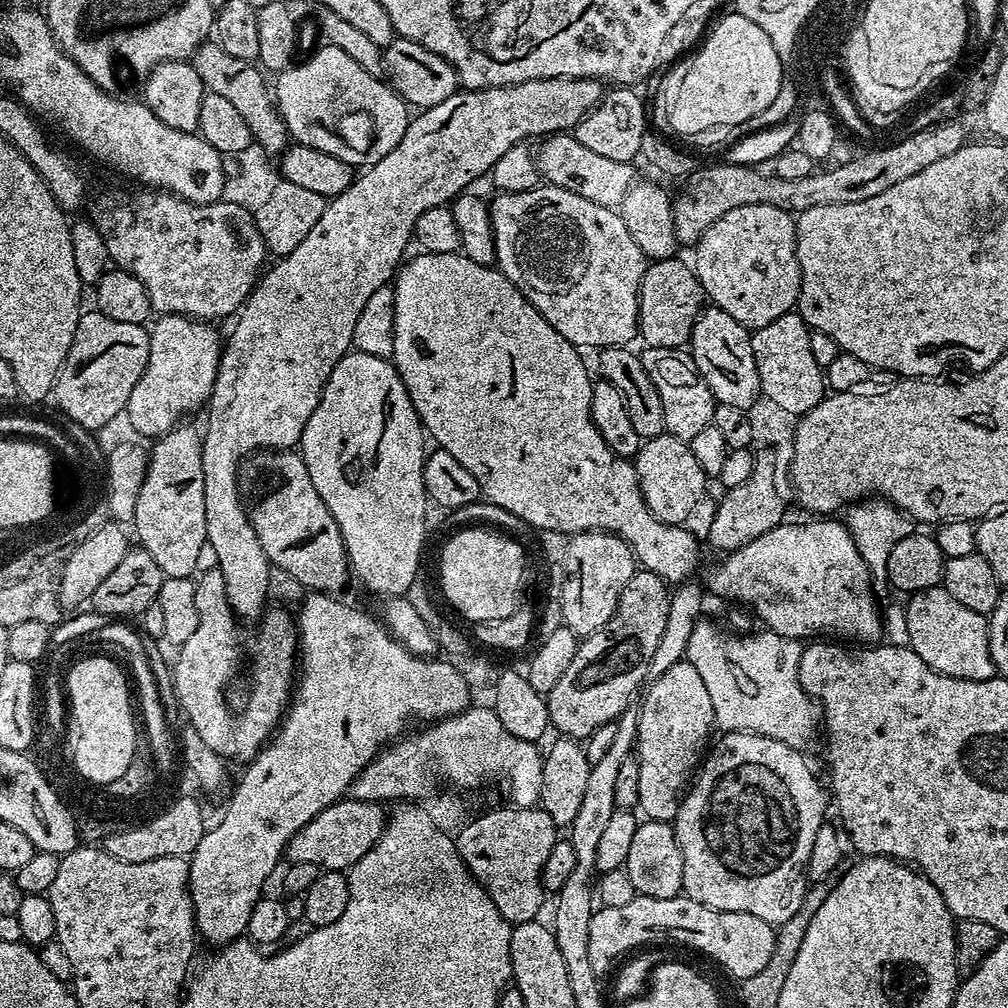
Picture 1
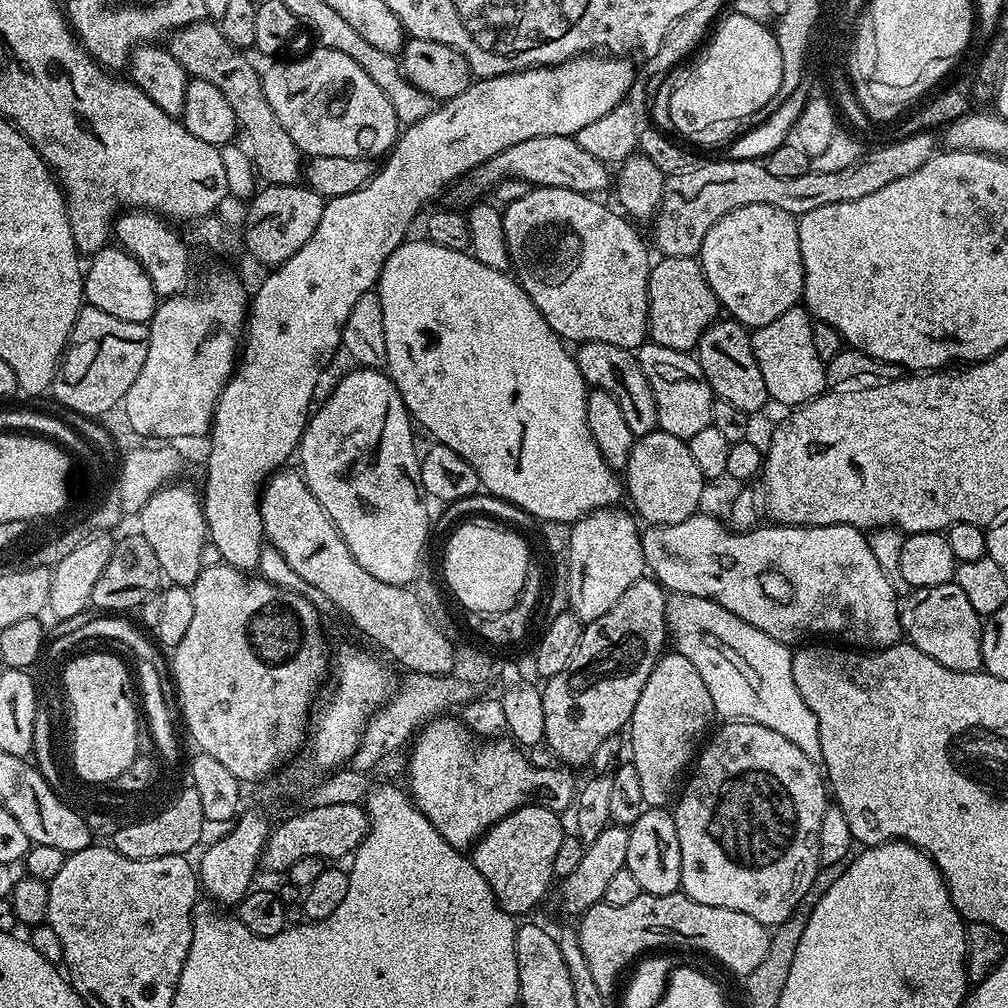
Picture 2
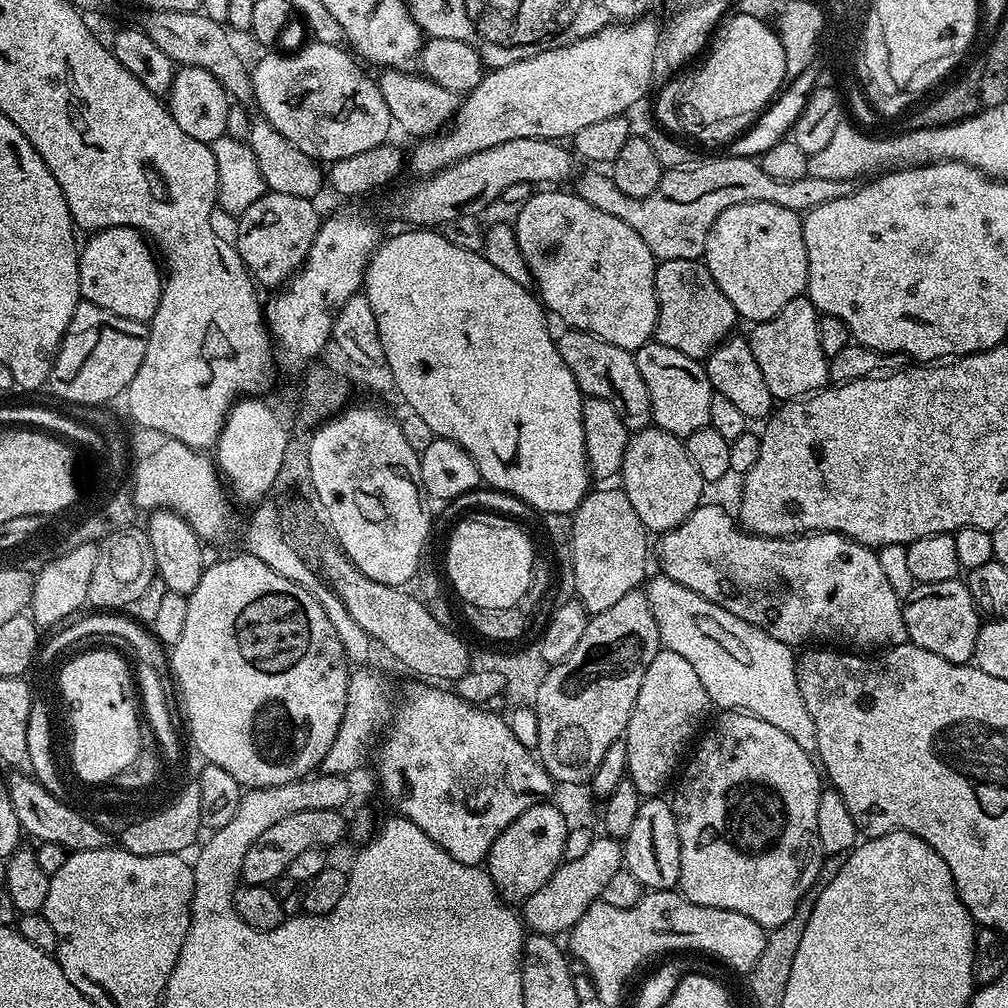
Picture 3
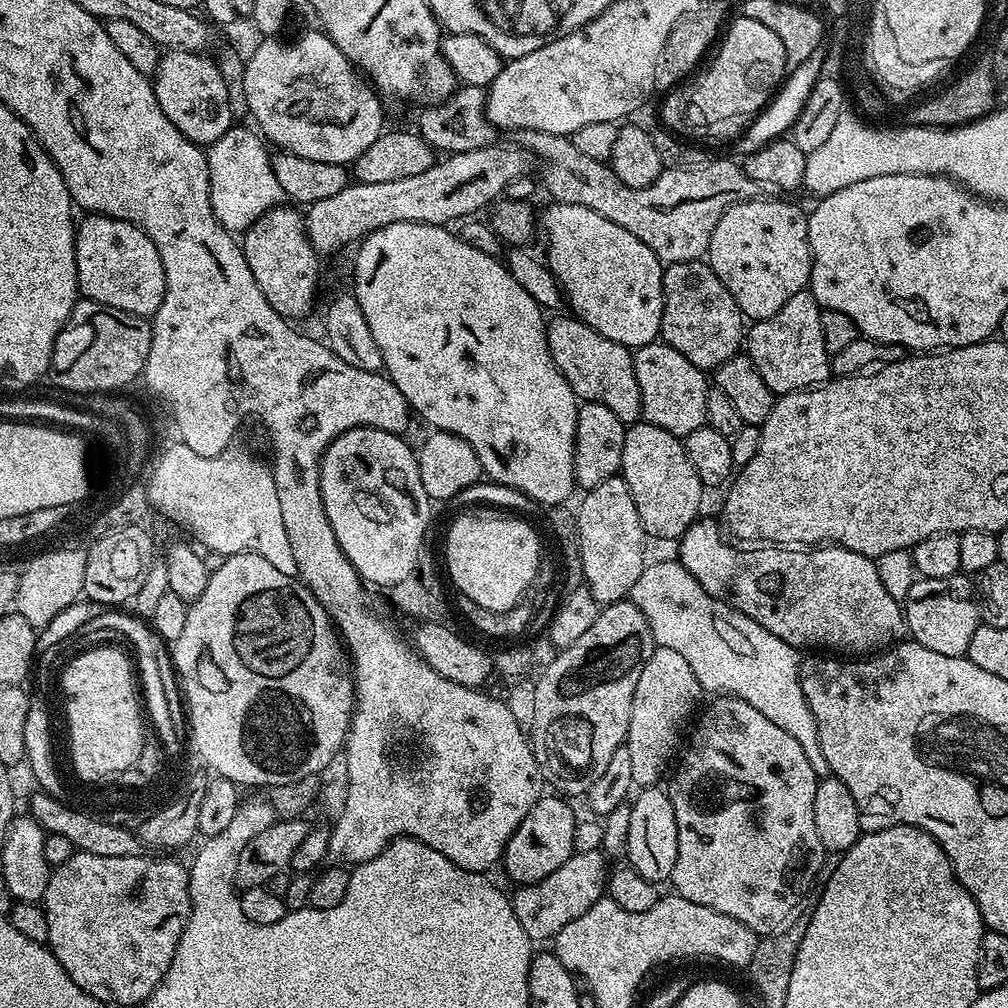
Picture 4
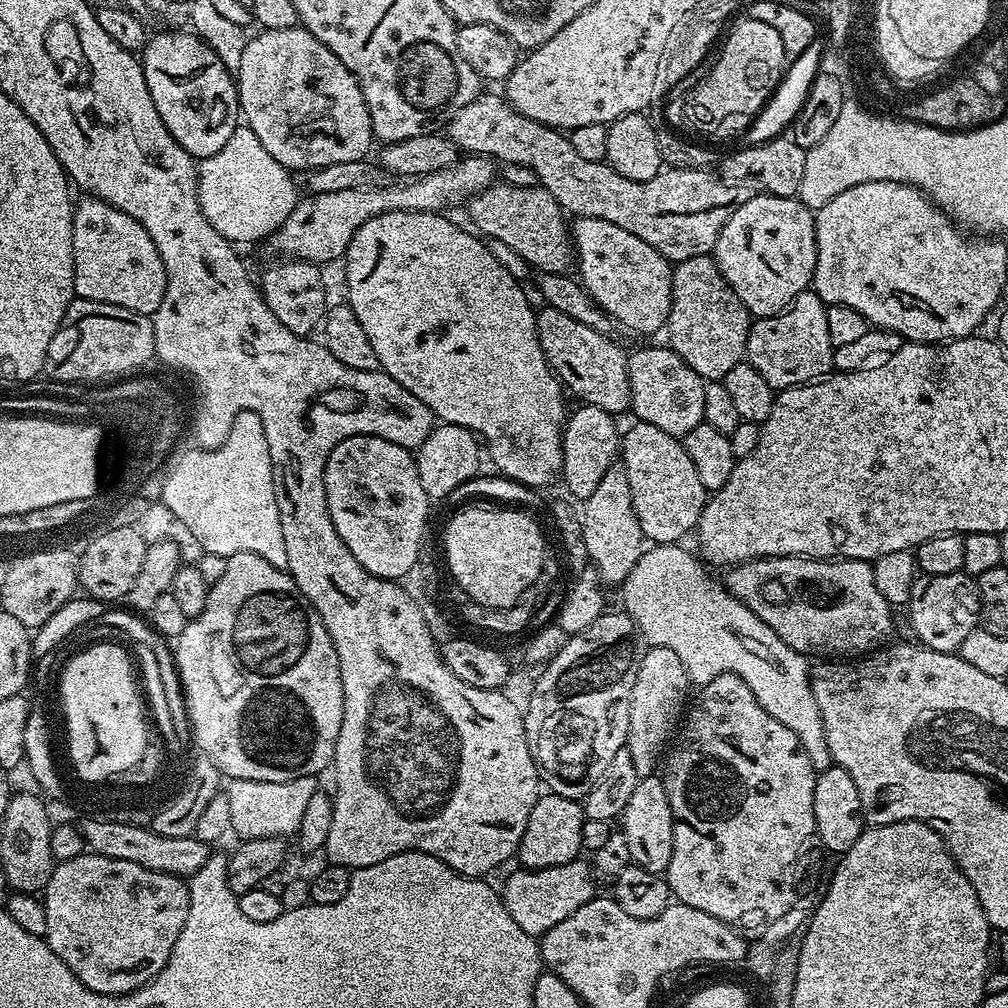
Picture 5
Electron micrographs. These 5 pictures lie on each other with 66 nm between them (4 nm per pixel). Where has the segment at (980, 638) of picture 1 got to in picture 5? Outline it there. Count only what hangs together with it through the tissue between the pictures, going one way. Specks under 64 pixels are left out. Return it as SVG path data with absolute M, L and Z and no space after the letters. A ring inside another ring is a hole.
M964 571L954 574L917 575L906 605L912 632L919 643L939 652L959 653L962 642L980 624L980 591Z

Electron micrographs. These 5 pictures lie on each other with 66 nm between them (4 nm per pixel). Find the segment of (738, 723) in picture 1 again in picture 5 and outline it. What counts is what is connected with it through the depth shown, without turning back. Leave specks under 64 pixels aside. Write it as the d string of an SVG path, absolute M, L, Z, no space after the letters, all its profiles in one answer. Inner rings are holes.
M679 543L657 544L641 552L634 570L630 570L622 585L623 611L640 628L640 635L649 645L674 650L674 654L678 654L693 685L703 686L722 674L732 672L742 678L742 682L746 682L750 690L754 690L758 706L762 706L762 710L766 710L770 718L778 718L782 726L787 726L789 730L794 730L794 734L798 734L798 742L802 742L802 750L806 750L806 758L810 758L812 769L817 774L833 767L830 746L826 746L822 714L818 714L818 702L814 702L812 693L809 657L786 646L786 642L782 642L782 638L778 638L778 634L774 634L774 630L770 630L770 626L766 626L766 622L762 622L758 614L751 612L741 600L734 598L717 577L715 580L708 576L707 570L703 568L705 565L695 555L692 557L686 549L680 547L684 546Z

